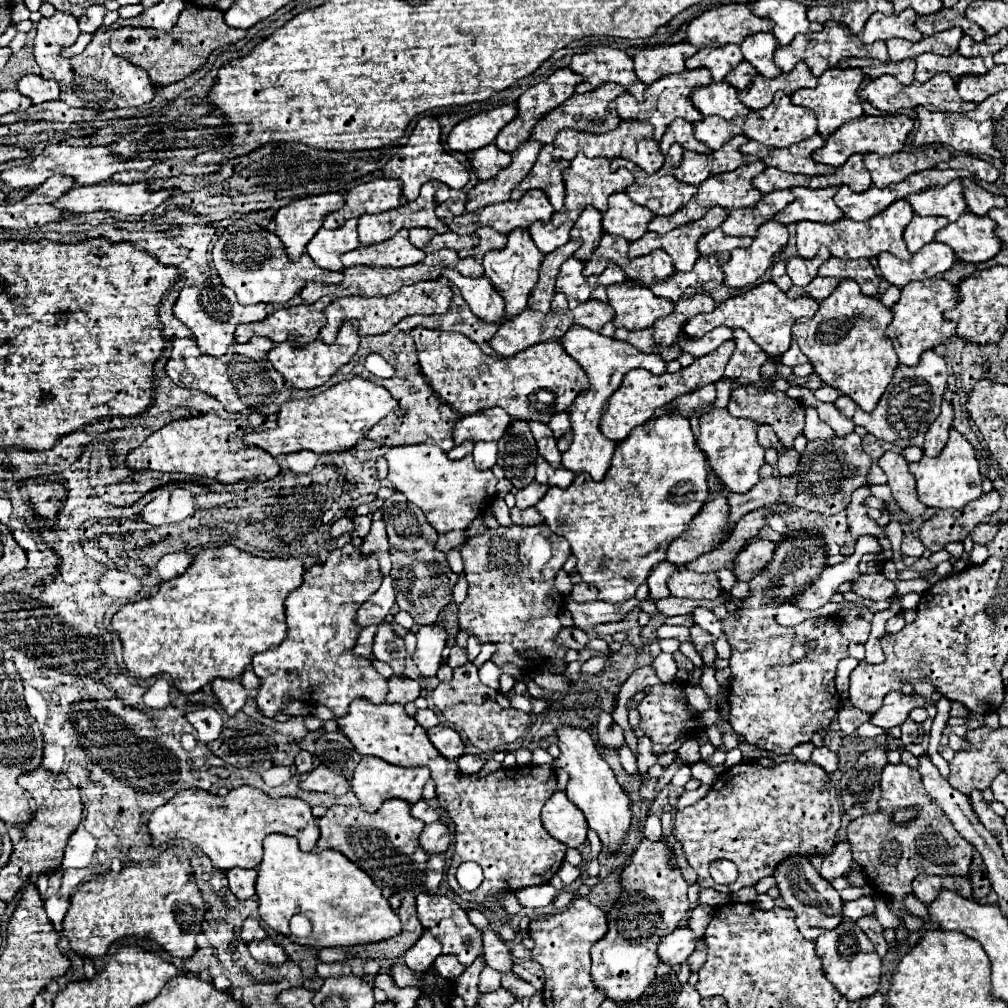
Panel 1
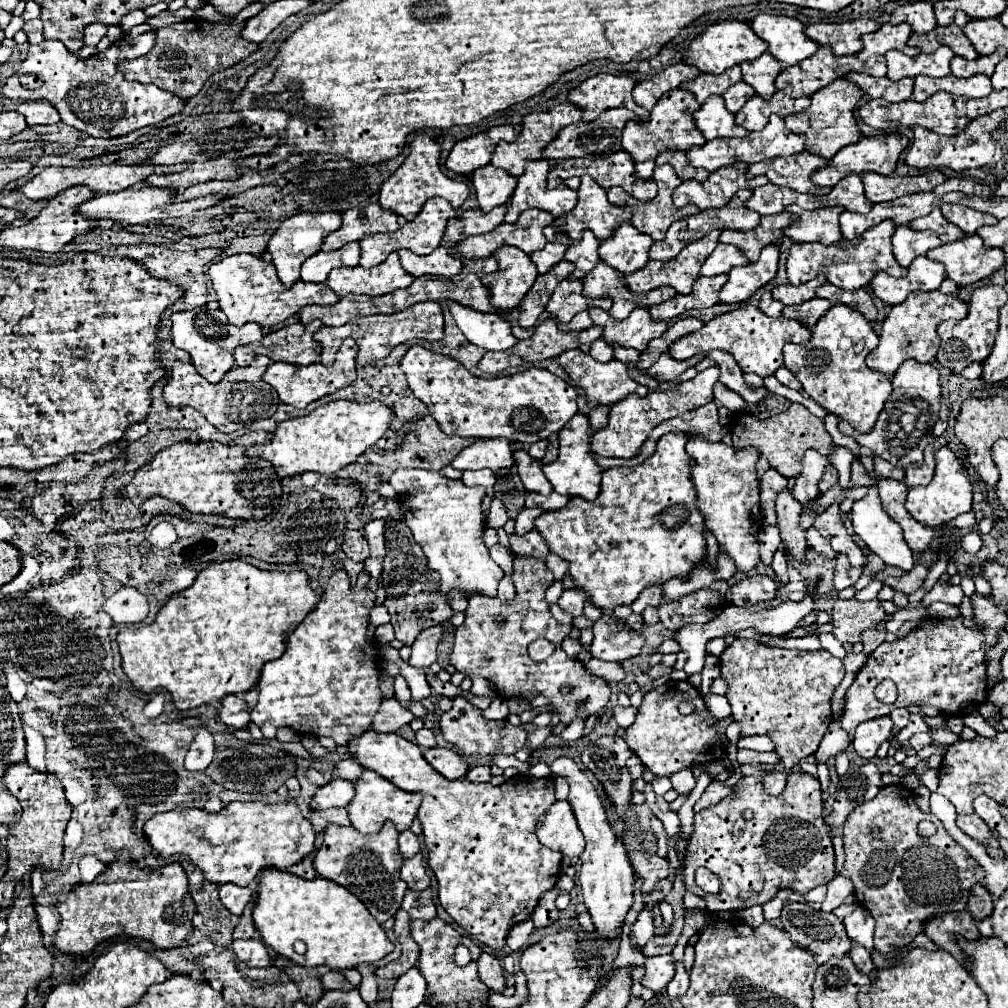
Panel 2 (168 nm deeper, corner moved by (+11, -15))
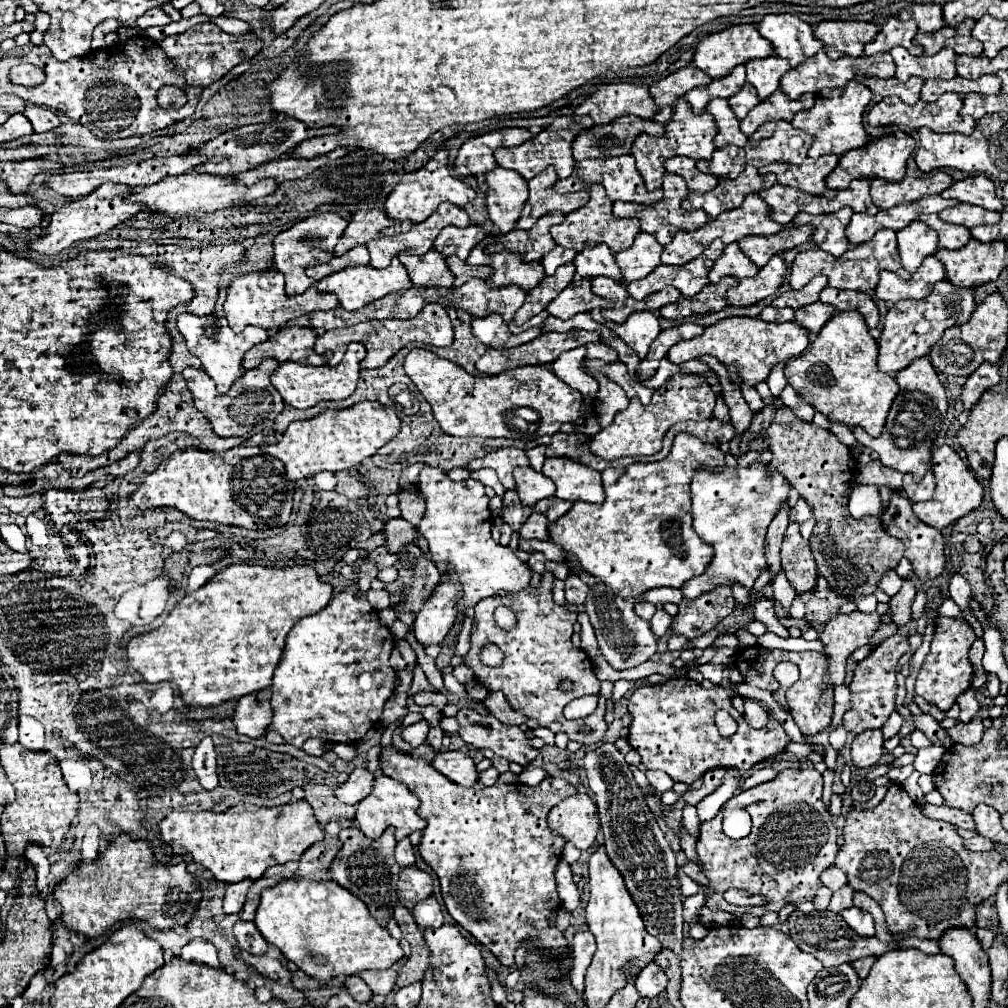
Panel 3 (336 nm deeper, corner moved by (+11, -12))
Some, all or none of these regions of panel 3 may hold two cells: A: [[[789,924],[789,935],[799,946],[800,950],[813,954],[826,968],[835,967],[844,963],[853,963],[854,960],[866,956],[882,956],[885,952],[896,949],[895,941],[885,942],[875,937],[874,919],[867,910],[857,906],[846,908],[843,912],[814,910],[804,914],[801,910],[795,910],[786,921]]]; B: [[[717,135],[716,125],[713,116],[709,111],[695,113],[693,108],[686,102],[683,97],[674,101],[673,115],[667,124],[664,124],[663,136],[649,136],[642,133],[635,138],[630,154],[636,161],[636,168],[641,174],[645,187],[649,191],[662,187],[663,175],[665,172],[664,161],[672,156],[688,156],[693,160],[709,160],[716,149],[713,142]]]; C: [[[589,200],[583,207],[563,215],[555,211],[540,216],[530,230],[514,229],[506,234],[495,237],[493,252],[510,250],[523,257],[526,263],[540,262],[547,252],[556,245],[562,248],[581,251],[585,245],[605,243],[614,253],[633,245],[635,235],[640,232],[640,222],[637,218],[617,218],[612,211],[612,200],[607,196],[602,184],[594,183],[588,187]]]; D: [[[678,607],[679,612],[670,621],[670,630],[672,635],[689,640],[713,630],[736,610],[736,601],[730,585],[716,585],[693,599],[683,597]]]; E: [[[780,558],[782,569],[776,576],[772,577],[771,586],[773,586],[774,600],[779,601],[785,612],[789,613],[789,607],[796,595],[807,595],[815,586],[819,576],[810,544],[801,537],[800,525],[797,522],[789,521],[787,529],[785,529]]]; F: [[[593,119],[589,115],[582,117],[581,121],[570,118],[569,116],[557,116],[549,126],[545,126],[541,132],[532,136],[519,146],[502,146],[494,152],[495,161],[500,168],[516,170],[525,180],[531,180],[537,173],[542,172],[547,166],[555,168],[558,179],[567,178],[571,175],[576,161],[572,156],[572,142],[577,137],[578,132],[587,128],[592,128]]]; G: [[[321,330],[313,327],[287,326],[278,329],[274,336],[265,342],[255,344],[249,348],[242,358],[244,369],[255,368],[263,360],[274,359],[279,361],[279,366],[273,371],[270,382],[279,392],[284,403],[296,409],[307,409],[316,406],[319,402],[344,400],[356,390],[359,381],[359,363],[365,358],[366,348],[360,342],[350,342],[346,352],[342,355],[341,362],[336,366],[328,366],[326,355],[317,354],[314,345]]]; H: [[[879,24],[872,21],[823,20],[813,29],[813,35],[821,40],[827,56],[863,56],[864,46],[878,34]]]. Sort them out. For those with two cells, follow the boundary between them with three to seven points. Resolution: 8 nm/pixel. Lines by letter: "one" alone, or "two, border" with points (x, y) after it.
A: two, border (840, 913), (844, 921), (858, 935), (874, 937)
B: one
C: two, border (565, 215), (559, 223), (554, 224), (549, 229), (550, 235), (556, 244)
D: one
E: two, border (782, 568), (789, 583), (798, 593)
F: one
G: two, border (280, 363), (282, 361), (294, 361), (311, 365), (326, 365)
H: one

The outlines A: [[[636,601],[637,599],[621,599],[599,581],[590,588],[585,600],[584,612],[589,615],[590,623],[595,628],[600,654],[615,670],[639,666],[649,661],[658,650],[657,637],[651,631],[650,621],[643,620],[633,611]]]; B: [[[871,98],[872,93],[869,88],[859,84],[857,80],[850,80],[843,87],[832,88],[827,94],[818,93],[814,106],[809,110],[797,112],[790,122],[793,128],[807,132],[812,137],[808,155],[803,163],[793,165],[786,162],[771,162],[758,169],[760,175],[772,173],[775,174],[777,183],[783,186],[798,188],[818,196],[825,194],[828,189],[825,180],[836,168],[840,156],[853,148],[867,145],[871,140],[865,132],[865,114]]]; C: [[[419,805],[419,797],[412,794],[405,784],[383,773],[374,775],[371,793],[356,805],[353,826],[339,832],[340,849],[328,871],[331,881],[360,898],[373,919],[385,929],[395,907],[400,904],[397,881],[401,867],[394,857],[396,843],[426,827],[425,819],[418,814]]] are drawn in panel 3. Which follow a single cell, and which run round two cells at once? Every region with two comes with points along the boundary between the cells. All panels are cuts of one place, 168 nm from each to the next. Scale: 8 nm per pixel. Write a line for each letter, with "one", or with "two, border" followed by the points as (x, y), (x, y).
A: one
B: two, border (807, 155), (815, 158), (819, 155), (835, 154), (839, 157)
C: two, border (353, 826), (373, 839), (391, 826), (398, 840)

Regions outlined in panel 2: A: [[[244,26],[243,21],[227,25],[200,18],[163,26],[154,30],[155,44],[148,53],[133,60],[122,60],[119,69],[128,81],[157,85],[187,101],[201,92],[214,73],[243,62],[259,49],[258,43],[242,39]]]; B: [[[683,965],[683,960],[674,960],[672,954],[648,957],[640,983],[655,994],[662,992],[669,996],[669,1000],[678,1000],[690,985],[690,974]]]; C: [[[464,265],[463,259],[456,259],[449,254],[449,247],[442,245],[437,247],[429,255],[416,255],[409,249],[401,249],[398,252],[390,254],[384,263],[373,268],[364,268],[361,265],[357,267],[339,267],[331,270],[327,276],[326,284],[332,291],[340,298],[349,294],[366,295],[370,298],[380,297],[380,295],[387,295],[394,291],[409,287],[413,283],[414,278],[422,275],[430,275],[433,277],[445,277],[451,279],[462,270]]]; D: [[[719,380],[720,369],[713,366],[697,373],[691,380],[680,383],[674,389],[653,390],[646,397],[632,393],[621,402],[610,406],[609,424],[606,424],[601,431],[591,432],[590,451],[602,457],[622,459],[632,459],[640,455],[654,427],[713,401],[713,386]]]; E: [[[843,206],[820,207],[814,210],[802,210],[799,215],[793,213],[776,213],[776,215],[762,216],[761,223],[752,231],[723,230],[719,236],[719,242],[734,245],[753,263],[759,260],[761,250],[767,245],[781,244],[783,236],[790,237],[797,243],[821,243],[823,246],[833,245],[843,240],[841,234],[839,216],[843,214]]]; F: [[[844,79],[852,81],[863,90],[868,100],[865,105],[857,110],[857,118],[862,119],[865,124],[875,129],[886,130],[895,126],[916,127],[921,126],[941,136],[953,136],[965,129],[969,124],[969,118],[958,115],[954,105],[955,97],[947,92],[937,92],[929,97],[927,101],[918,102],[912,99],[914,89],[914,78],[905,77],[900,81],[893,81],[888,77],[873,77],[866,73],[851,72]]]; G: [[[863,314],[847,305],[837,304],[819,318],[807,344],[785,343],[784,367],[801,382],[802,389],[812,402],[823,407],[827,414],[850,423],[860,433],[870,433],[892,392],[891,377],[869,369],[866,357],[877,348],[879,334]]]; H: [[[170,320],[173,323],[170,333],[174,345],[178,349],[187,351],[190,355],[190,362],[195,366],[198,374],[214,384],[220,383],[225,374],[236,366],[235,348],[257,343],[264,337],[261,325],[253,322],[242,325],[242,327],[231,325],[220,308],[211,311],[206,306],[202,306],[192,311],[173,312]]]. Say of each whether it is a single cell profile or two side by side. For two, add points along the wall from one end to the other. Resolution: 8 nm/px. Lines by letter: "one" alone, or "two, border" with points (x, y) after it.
A: one
B: two, border (676, 960), (674, 963), (674, 974), (666, 985), (665, 992)
C: two, border (398, 252), (400, 265), (413, 278)
D: one
E: two, border (798, 215), (797, 221), (791, 223), (783, 231), (784, 235)
F: two, border (911, 98), (897, 102), (879, 97), (870, 99)
G: one
H: one

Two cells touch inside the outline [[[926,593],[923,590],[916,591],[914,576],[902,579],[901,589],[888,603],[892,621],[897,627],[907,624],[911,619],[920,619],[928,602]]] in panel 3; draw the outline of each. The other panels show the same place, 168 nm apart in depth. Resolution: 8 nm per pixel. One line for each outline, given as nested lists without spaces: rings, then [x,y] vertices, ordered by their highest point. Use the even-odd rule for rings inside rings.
[[[914,576],[902,579],[901,589],[890,598],[889,609],[892,612],[892,621],[897,627],[901,627],[911,620],[911,605],[915,600]]]
[[[918,590],[915,593],[915,600],[911,605],[911,619],[918,620],[922,616],[922,613],[927,604],[927,592],[923,590]]]

